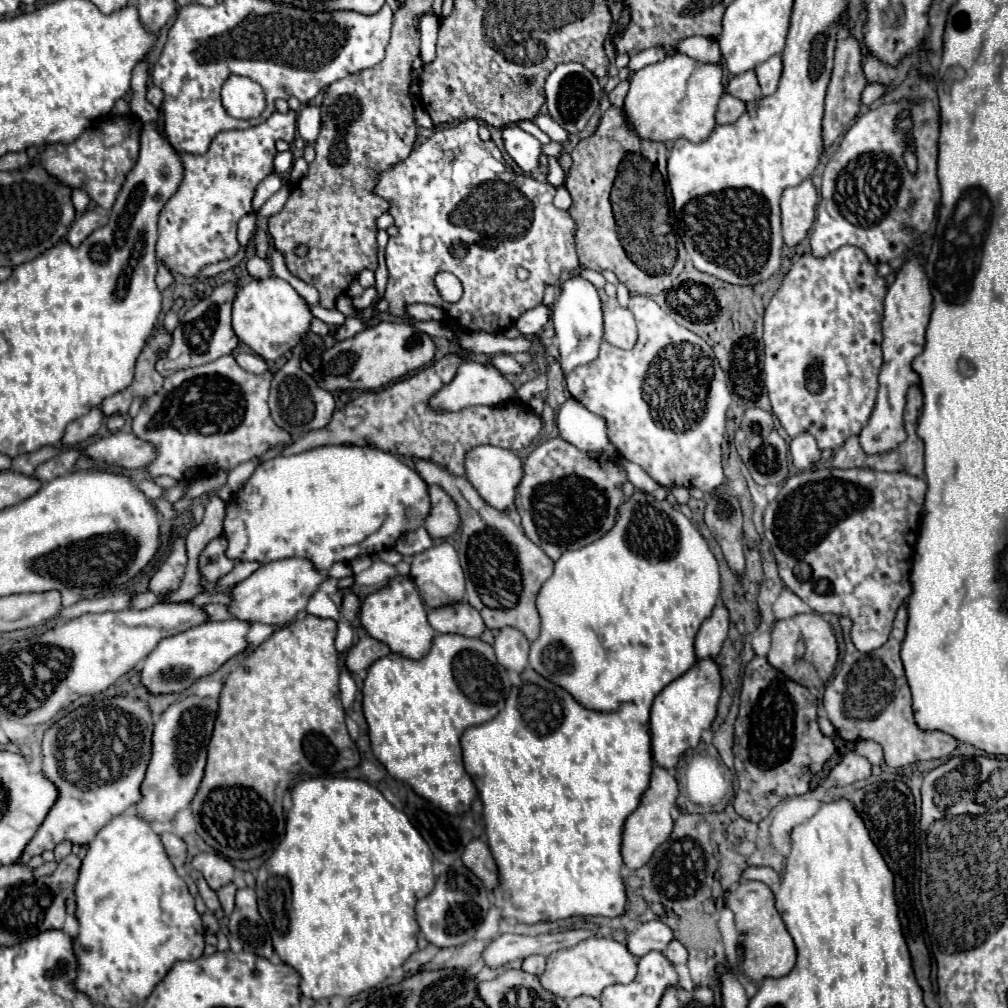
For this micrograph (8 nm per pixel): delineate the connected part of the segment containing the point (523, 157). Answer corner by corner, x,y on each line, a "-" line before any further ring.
516,124
502,128
502,140
506,146
506,152
512,156
512,160
522,168
524,174
530,174
538,166
540,156
540,142
520,130

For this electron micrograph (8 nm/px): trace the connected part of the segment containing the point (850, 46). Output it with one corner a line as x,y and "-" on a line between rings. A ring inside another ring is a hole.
844,20
844,28
838,32
834,70
832,70
832,78
830,78
830,86
828,86
828,94
826,94
826,108
824,108
824,120
822,120
822,142
824,142
824,148
828,148
854,122
854,118
860,112
860,92
868,84
864,74
862,74
860,62
862,62
860,44
848,34
846,20

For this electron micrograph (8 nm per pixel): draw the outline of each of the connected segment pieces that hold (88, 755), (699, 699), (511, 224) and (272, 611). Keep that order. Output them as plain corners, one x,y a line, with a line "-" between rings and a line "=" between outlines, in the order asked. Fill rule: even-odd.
132,698
94,700
66,714
62,720
50,726
42,742
42,772
44,776
48,776
48,780
52,780
52,784
56,784
60,796
44,818
44,824
38,828
36,836
24,848
20,860
16,860
16,864
28,864
30,858
42,856
44,850
54,850
62,840
70,840
72,844
80,846
90,844
102,826
106,826
114,816
122,814
126,808
134,806
140,800
140,784
144,780
144,772
150,760
150,738
152,716
144,702
=
700,660
656,696
650,712
650,736
652,736
652,760
660,764
660,768
668,768
668,772
672,772
674,766
678,764
678,758
688,748
698,746
702,728
710,728
716,716
720,688
722,682
716,662
=
466,120
466,122
460,122
458,126
446,126
446,128
438,128
434,130
434,134
422,142
420,146
416,146
412,150
412,154
400,162
398,166
386,170
380,174
378,178
378,186
376,186
376,194
380,198
384,198
388,204
390,204
390,214
394,216
394,226
398,228
398,236
390,238
388,240
388,246
386,246
386,266
388,266
388,284
386,284
386,292
384,292
384,298
388,300
390,304
390,314
402,318
406,314
406,306
408,304
414,304
414,302
422,302
422,304
432,304
436,308
442,308
446,312
448,318
452,318
456,322
456,326
464,332
504,332
506,328
514,326
516,318
534,308
536,304
542,302
542,294
544,294
544,286
546,284
560,284
564,276
568,276
568,272
576,270
578,268
578,256
576,256
576,248
574,248
574,220
570,218
570,214
566,210
558,210
554,206
554,194
557,190
554,186
550,186
548,182
540,182
534,180
534,178
528,178
528,176
520,176
516,174
508,164
504,164
500,158
496,158
494,154
500,154
500,150
496,148
494,142
482,142
480,136
478,136
478,122
476,120
-
522,266
528,270
528,278
526,280
518,280
516,276
516,268
-
440,270
448,270
452,272
464,286
464,294
462,298
456,302
456,304
446,304
442,302
442,298
438,296
438,292
434,290
434,274
440,272
=
286,558
262,564
254,574
238,582
230,596
228,612
232,618
248,620
248,624
268,624
274,628
280,628
296,618
298,612
306,608
306,602
310,594
318,588
322,582
322,576
314,570
314,566
308,560
302,558

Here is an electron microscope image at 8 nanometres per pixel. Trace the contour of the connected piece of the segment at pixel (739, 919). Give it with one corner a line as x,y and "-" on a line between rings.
742,880
736,888
724,894
724,906
734,912
734,922
738,930
738,946
742,948
742,974
754,982
762,982
766,976
780,978
788,974
796,964
796,948
792,936
788,934
776,906
774,894
764,882

